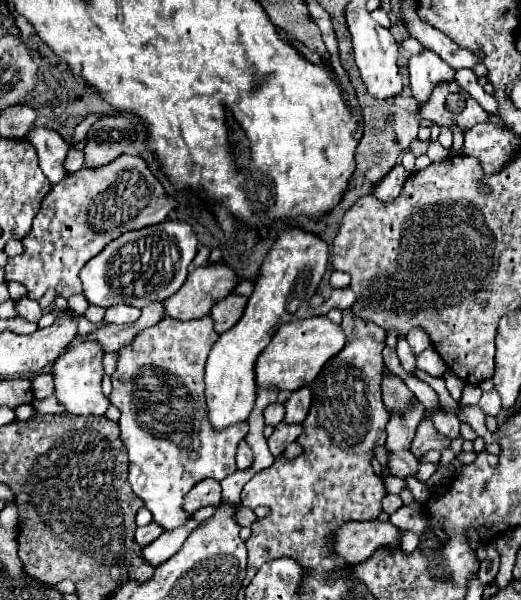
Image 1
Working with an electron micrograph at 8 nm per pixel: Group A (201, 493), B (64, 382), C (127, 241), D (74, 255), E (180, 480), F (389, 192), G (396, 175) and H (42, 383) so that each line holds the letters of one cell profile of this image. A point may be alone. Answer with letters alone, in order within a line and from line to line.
A
B
C
D
E
F G
H

